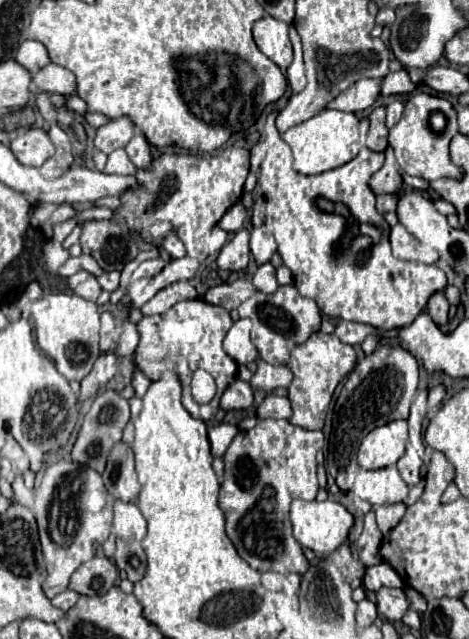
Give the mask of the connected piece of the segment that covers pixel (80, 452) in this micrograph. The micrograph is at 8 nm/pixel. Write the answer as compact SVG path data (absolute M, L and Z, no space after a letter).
M104 391L100 393L92 405L90 405L90 411L86 413L84 421L82 421L82 427L80 427L80 433L78 433L78 439L74 443L74 449L72 449L72 459L76 463L82 463L90 469L96 469L98 473L104 471L106 467L106 459L108 459L108 453L112 451L112 447L116 443L122 441L122 431L126 427L126 423L130 421L130 407L128 407L128 401L116 393L116 391Z

